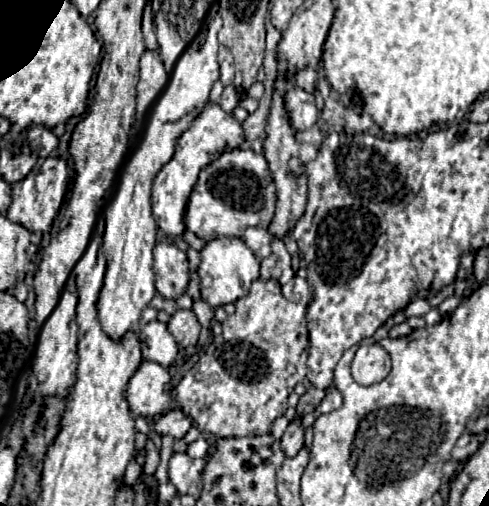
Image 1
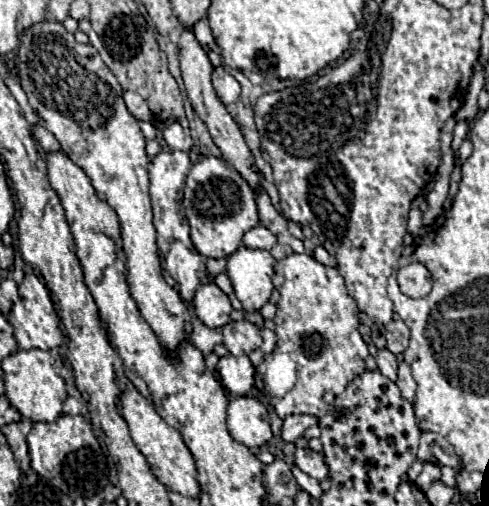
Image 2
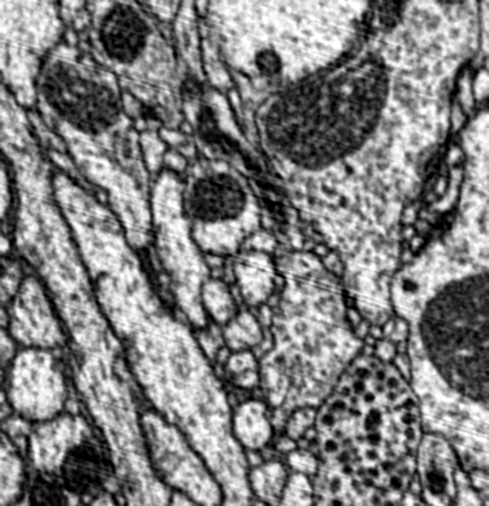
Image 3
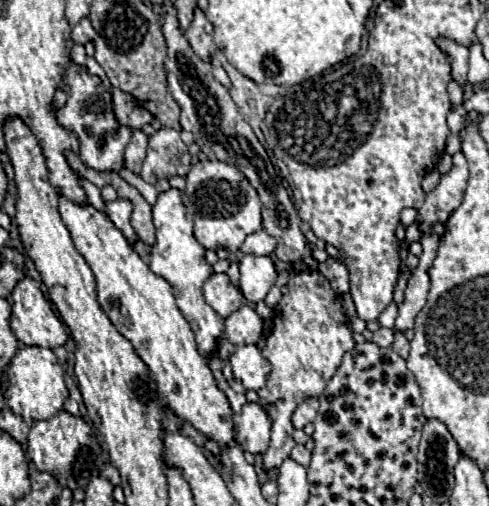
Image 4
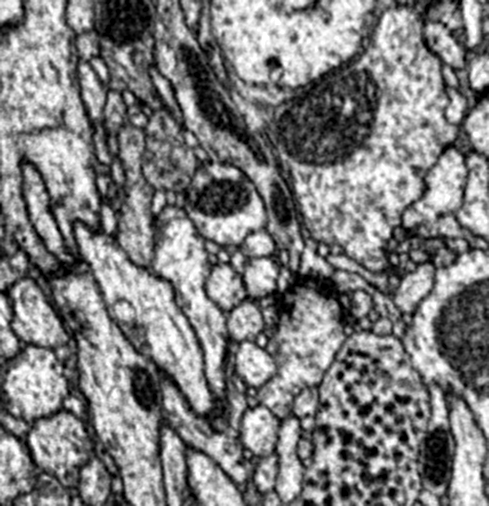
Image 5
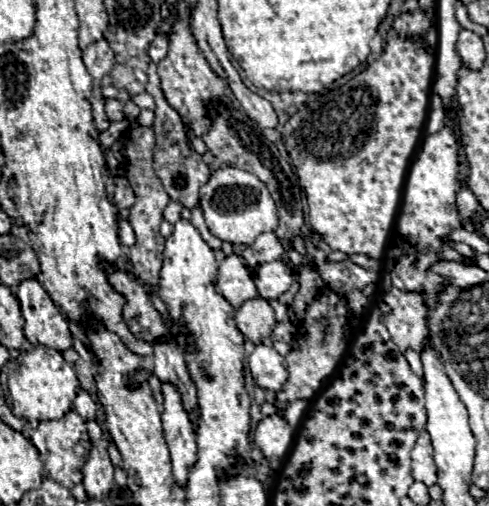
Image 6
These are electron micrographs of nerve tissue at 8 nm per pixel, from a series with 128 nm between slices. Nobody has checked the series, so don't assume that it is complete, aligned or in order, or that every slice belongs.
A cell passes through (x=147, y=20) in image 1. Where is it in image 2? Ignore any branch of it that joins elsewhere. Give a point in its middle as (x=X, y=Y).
(x=49, y=143)

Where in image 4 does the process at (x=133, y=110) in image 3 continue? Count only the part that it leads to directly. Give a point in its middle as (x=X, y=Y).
(x=123, y=105)

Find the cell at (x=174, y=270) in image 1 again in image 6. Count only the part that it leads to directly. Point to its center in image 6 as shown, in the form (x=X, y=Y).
(x=235, y=283)

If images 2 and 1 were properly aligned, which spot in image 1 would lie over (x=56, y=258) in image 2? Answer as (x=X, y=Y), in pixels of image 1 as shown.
(x=96, y=162)

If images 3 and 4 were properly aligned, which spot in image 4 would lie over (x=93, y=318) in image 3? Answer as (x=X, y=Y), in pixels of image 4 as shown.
(x=93, y=318)

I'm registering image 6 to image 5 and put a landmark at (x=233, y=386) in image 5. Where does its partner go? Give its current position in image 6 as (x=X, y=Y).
(x=245, y=390)

